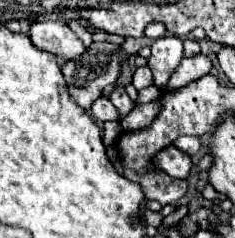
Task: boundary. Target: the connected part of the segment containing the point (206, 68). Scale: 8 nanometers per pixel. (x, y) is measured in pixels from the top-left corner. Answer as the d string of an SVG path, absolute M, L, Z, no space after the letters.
M195 55L189 59L183 59L175 71L175 75L171 75L167 87L173 89L181 89L185 85L189 85L191 81L197 81L199 77L207 75L211 71L211 61L205 55Z

